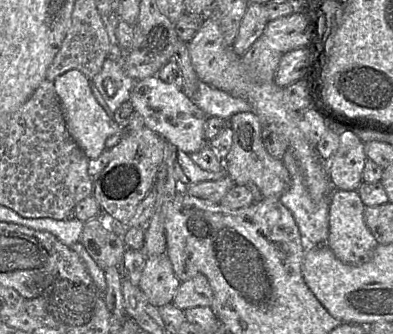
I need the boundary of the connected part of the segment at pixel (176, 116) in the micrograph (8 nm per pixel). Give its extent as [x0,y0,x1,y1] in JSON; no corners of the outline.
[129,75,208,154]

